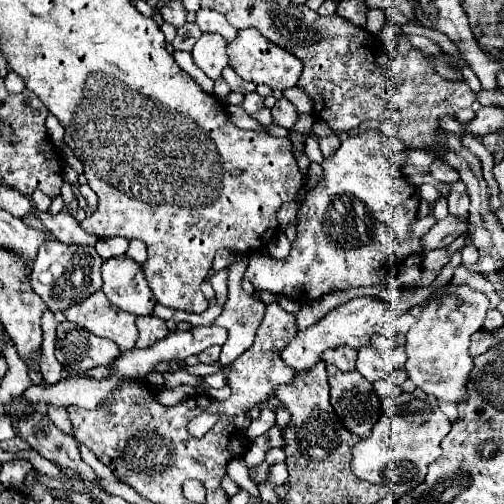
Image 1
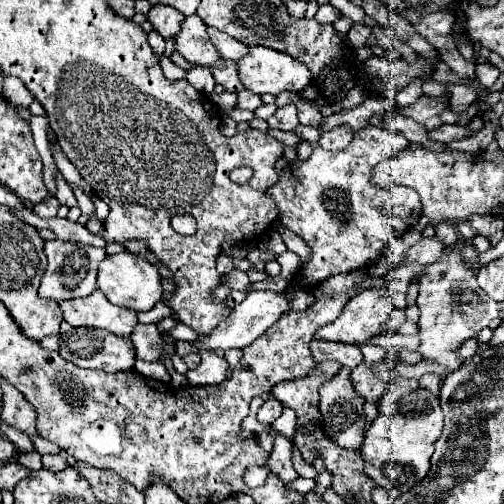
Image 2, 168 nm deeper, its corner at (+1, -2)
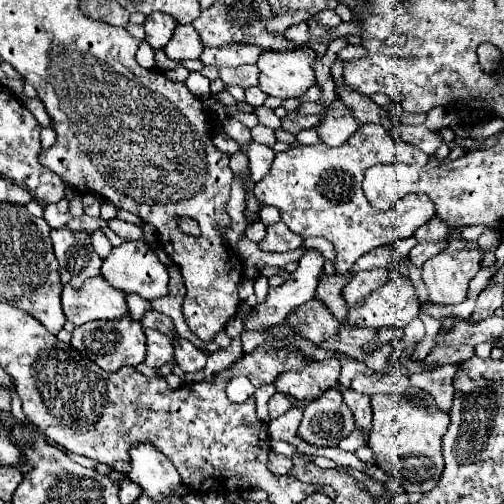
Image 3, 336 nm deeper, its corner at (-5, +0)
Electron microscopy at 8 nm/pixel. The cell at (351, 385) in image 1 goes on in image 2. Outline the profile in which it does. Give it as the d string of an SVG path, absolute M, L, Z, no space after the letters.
M342 367L330 381L326 381L320 387L320 413L324 421L326 433L342 447L358 451L364 443L364 433L366 433L366 413L364 413L364 397L356 393L352 381L350 381L350 367Z

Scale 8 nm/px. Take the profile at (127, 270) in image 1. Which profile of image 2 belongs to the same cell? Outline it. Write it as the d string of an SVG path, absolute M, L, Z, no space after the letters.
M126 251L118 255L108 255L98 265L98 289L106 295L110 303L124 309L132 309L136 313L150 311L162 299L162 285L160 285L158 269L144 257L132 255Z

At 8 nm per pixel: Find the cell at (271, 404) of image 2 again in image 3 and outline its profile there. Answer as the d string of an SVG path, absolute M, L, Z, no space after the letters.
M274 393L274 395L270 397L270 401L268 401L268 413L270 413L270 419L280 417L280 415L286 413L290 407L292 407L290 397L286 397L286 395L282 395L282 393Z

